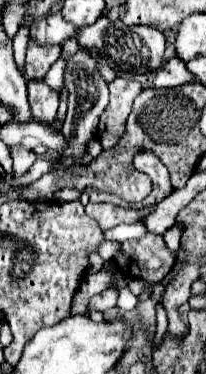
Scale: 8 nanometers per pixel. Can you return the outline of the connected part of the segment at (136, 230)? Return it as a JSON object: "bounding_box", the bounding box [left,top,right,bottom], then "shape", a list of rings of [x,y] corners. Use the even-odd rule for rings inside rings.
{"bounding_box":[104,222,147,243],"shape":[[[135,222],[135,224],[120,224],[115,228],[104,231],[104,239],[105,241],[118,241],[123,243],[126,240],[141,238],[141,234],[147,234],[147,228],[141,222]]]}

